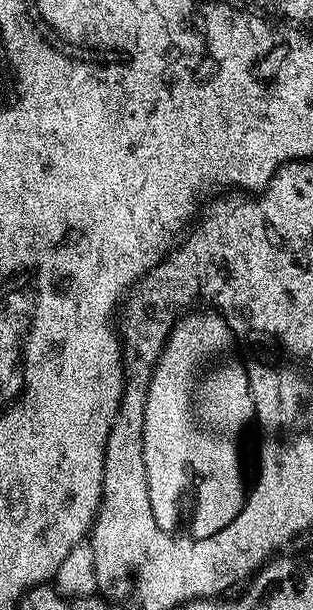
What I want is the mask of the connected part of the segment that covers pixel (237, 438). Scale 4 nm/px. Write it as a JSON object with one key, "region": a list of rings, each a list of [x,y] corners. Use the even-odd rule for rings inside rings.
{"region":[[[209,312],[190,313],[171,329],[150,374],[142,428],[152,519],[156,519],[162,533],[190,541],[203,541],[228,527],[242,510],[248,492],[247,486],[242,486],[242,432],[254,416],[248,375],[225,319],[217,312]]]}

